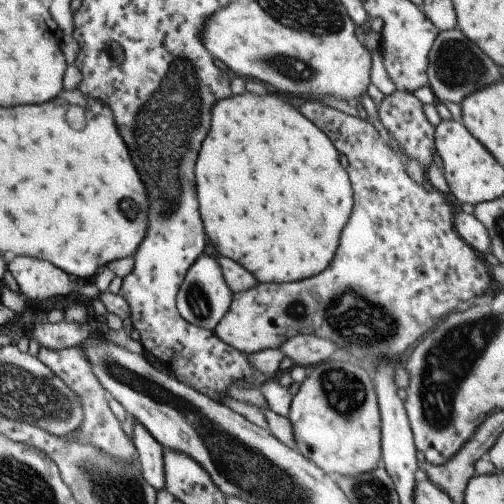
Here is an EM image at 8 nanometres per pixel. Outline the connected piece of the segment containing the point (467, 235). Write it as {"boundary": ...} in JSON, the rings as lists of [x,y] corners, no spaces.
{"boundary":[[[459,212],[453,215],[456,232],[481,256],[492,253],[488,230],[473,214]]]}

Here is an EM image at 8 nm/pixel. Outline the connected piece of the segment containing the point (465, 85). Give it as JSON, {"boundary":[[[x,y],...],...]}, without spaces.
{"boundary":[[[457,26],[452,30],[439,32],[432,43],[428,57],[428,85],[436,101],[459,104],[470,94],[503,79],[500,66],[496,64],[477,44],[474,44]]]}

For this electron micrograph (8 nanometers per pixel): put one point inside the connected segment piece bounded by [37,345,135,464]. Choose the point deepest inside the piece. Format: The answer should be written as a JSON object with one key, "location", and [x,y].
{"location":[100,427]}

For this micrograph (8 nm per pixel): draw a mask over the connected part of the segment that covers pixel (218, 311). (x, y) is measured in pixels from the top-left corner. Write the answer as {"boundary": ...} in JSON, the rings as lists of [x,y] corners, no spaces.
{"boundary":[[[203,253],[190,266],[181,282],[176,300],[177,311],[186,322],[213,331],[218,322],[228,314],[232,298],[234,298],[234,292],[226,284],[218,260]]]}

